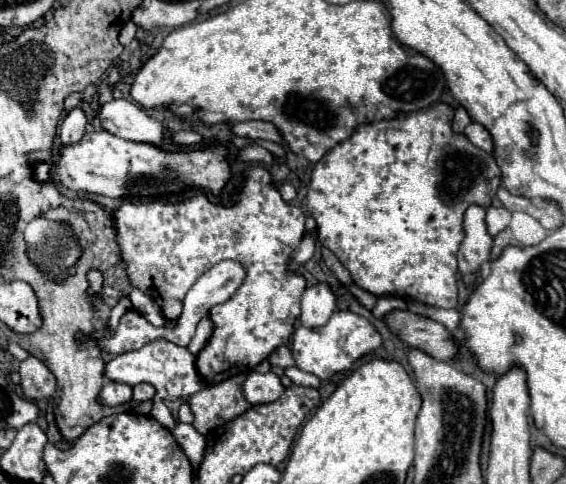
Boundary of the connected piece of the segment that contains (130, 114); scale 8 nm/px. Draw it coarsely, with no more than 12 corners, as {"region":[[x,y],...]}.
{"region":[[113,99],[101,127],[121,139],[163,143],[163,127],[137,103]]}

